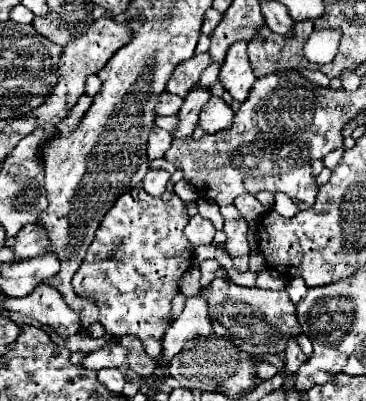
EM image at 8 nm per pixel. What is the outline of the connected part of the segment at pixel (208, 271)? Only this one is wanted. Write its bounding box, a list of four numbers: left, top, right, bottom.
[200,260,220,288]

